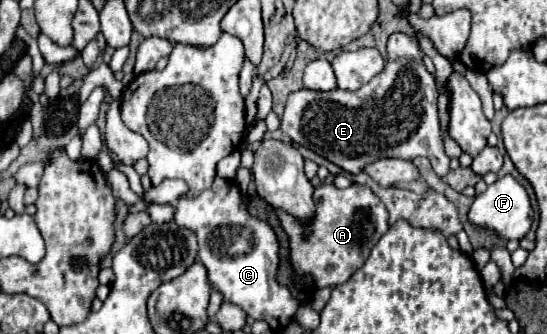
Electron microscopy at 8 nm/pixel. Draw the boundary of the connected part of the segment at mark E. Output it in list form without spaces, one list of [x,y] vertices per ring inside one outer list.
[[[392,33],[388,37],[384,71],[360,89],[332,89],[326,93],[300,89],[290,93],[280,129],[294,143],[316,151],[354,175],[364,169],[364,163],[380,157],[428,157],[438,177],[448,173],[450,159],[442,143],[436,79],[432,79],[422,63],[418,41],[406,33]]]

